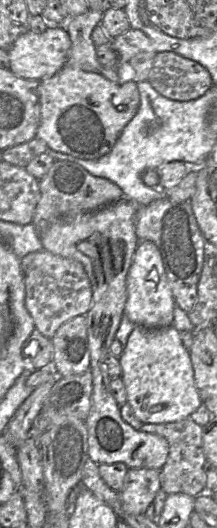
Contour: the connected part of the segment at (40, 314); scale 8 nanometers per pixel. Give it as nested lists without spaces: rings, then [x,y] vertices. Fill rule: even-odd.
[[[42,249],[21,258],[21,269],[26,309],[34,321],[35,329],[45,337],[52,339],[63,323],[78,315],[86,315],[92,302],[92,286],[80,262]]]

